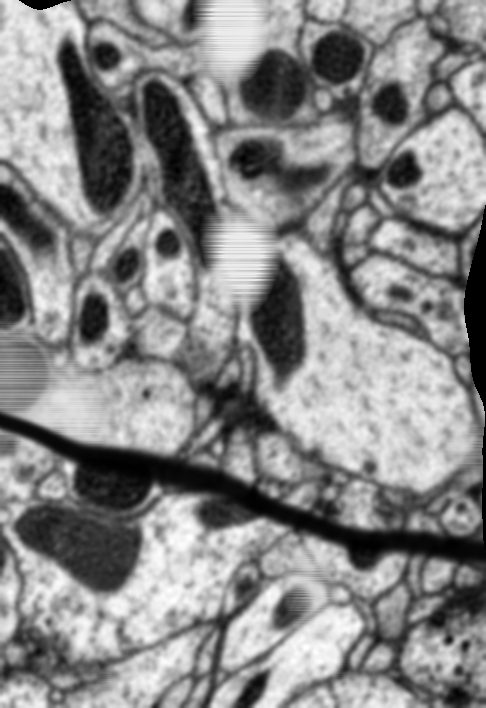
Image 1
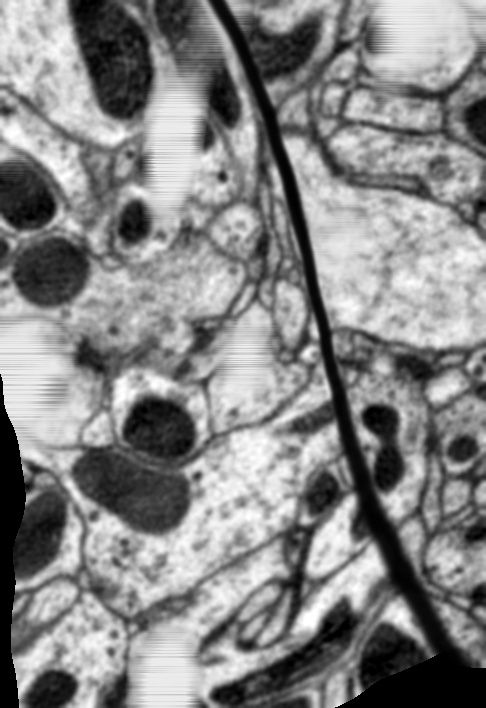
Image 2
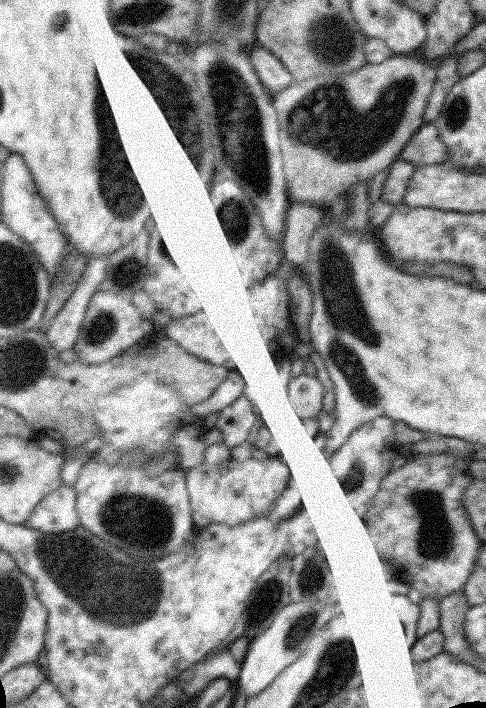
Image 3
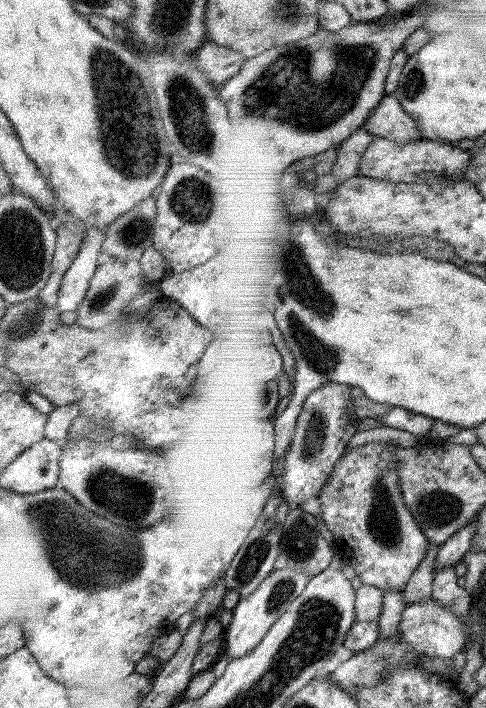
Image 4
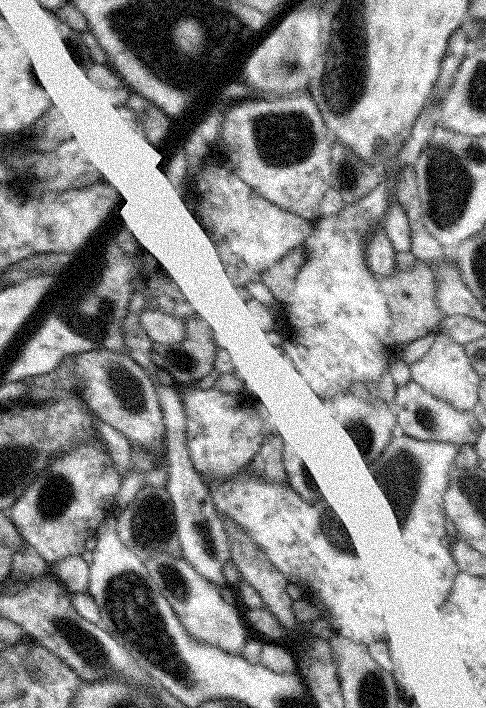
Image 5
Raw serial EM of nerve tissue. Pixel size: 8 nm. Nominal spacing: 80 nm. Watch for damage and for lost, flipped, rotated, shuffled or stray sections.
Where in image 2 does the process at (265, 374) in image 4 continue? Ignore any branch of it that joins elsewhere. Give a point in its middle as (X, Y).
(290, 312)

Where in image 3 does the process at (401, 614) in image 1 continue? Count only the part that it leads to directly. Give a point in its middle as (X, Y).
(454, 607)

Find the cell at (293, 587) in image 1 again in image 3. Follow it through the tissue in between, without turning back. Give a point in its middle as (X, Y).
(297, 626)

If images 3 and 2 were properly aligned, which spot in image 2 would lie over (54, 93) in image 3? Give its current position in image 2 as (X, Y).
(30, 32)

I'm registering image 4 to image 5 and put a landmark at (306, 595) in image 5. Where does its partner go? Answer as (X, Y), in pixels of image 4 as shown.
(166, 628)

